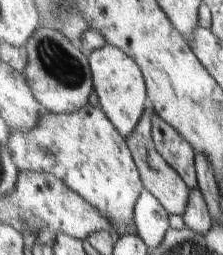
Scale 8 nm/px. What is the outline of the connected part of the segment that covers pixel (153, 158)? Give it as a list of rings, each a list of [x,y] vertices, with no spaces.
[[[149,100],[143,118],[140,119],[139,126],[136,127],[131,136],[127,138],[127,143],[135,158],[135,163],[138,165],[145,190],[149,190],[154,196],[156,196],[160,201],[160,204],[166,208],[169,214],[178,214],[178,216],[183,216],[187,211],[188,203],[190,203],[192,189],[187,185],[187,182],[183,177],[180,176],[180,173],[175,168],[172,168],[171,164],[168,164],[168,161],[156,148],[152,134],[153,122],[151,119],[154,112],[154,105]]]

